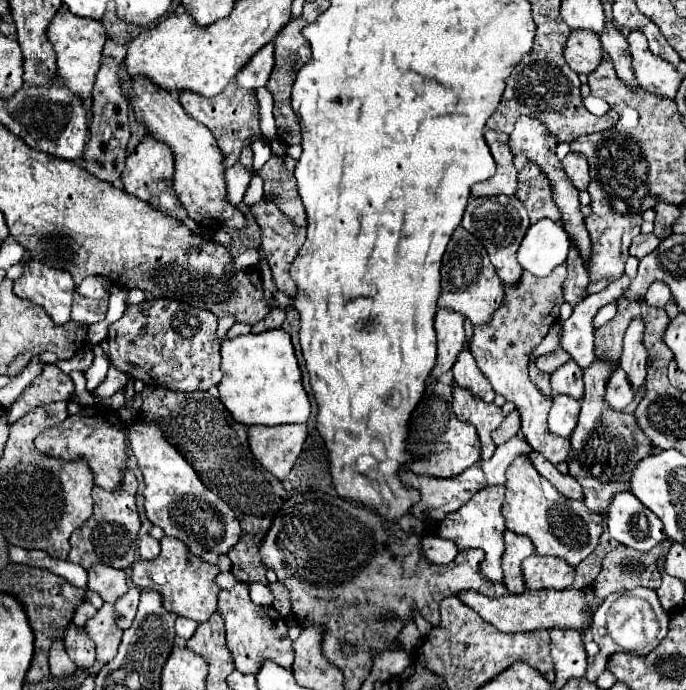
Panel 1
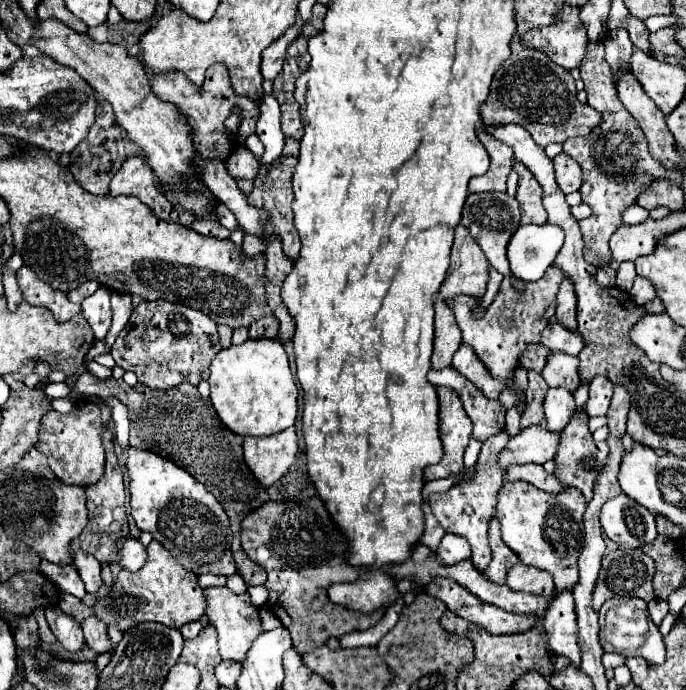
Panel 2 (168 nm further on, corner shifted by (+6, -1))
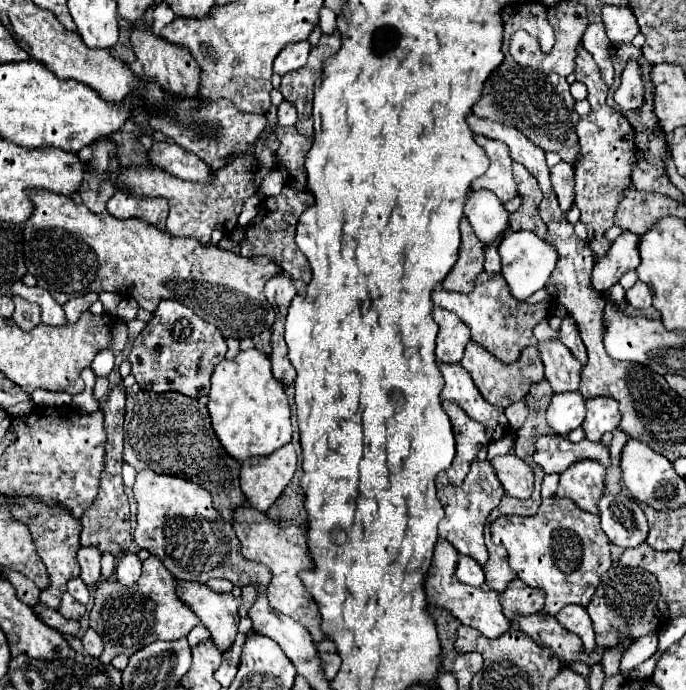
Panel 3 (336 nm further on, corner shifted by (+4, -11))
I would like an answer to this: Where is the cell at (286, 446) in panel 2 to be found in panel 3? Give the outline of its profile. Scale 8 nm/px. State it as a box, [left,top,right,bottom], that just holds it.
[240,444,296,512]

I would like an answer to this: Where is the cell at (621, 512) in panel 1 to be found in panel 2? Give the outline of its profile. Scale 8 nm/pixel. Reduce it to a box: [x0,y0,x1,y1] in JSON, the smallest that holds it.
[600,494,658,548]

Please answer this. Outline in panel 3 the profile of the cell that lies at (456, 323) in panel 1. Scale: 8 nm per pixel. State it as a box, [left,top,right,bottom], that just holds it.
[432,308,470,364]

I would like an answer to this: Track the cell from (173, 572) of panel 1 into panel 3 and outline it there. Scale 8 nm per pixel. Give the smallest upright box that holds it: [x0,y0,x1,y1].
[90,556,200,664]

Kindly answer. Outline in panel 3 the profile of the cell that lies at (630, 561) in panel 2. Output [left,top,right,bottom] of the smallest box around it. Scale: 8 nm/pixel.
[586,564,660,648]

